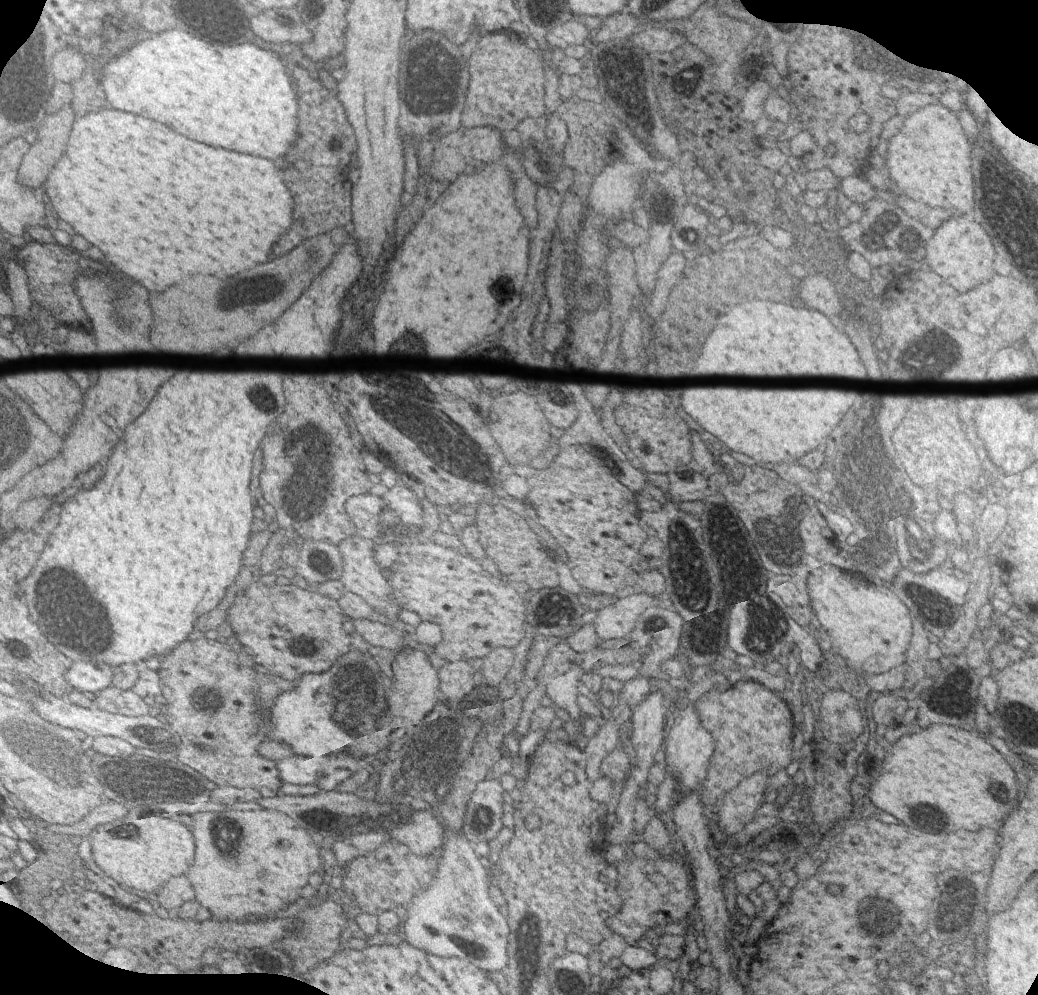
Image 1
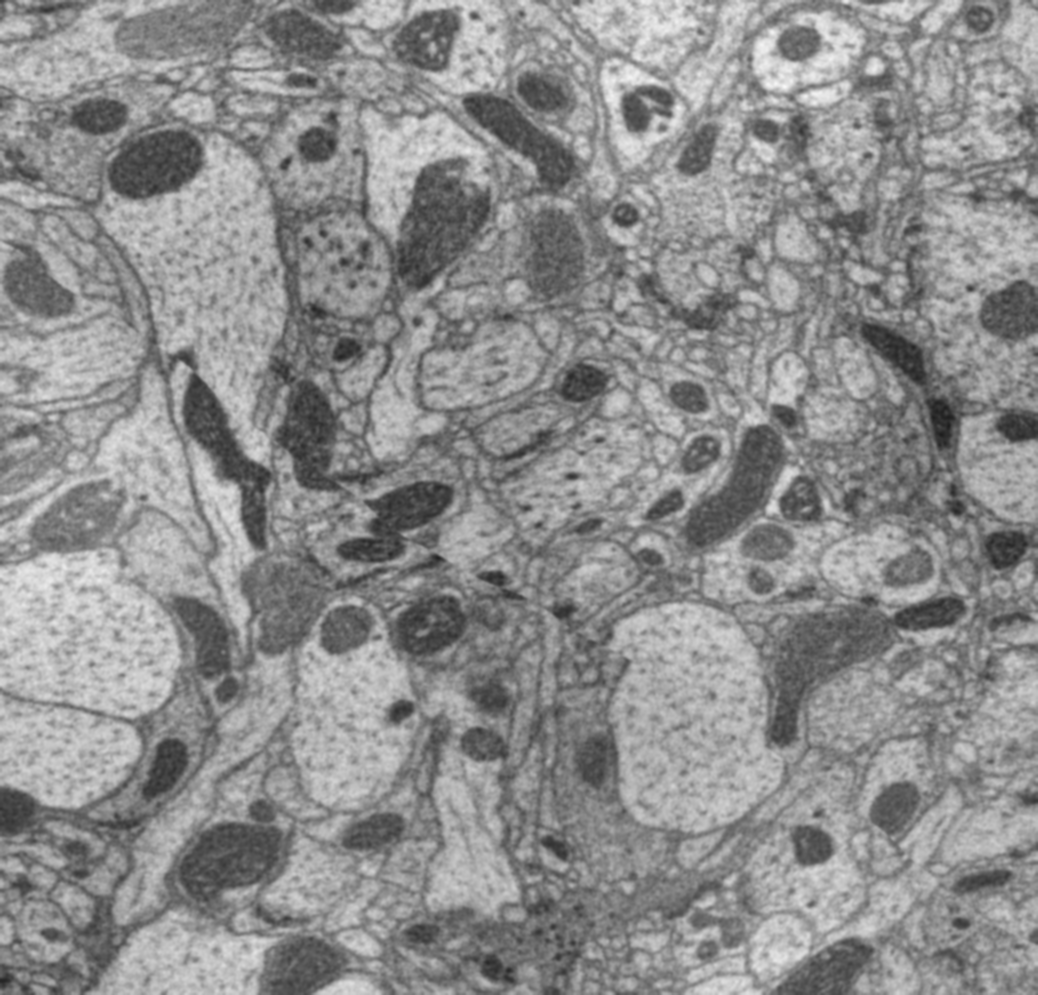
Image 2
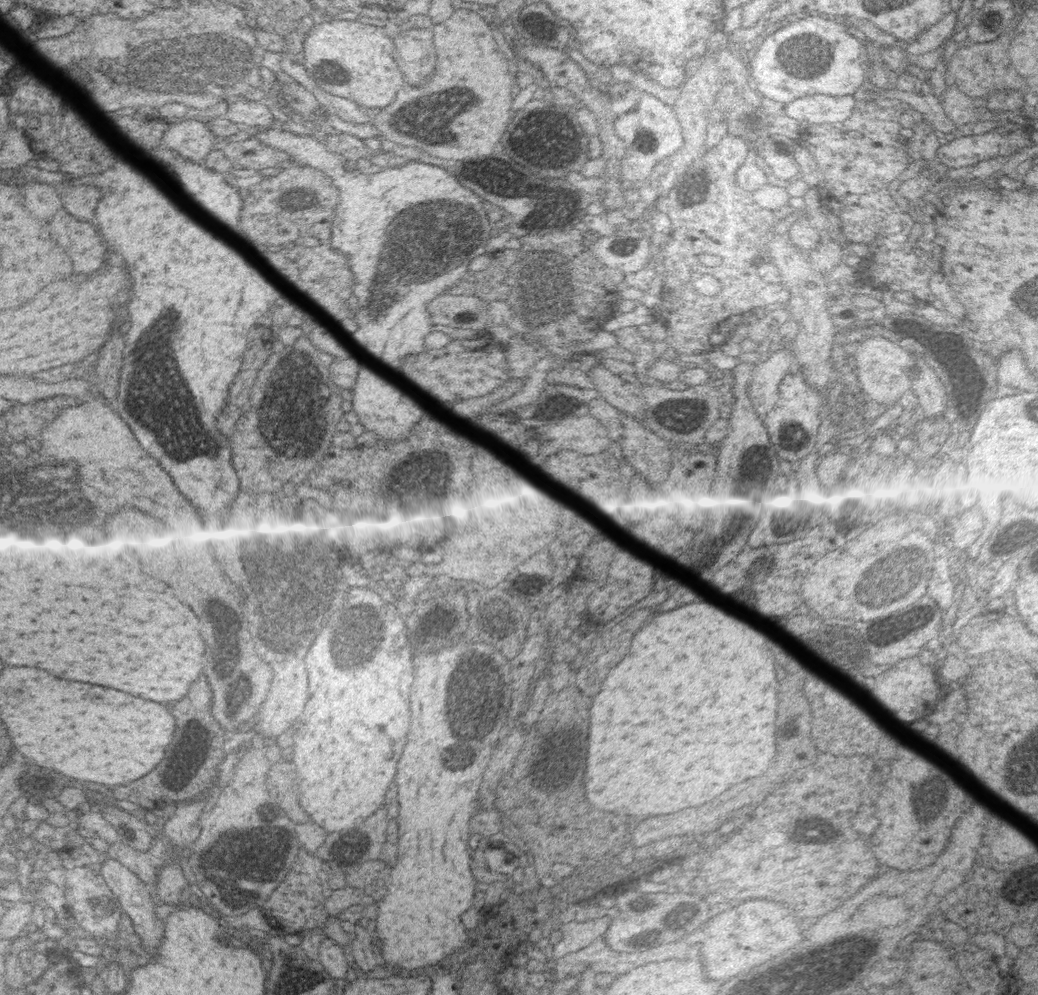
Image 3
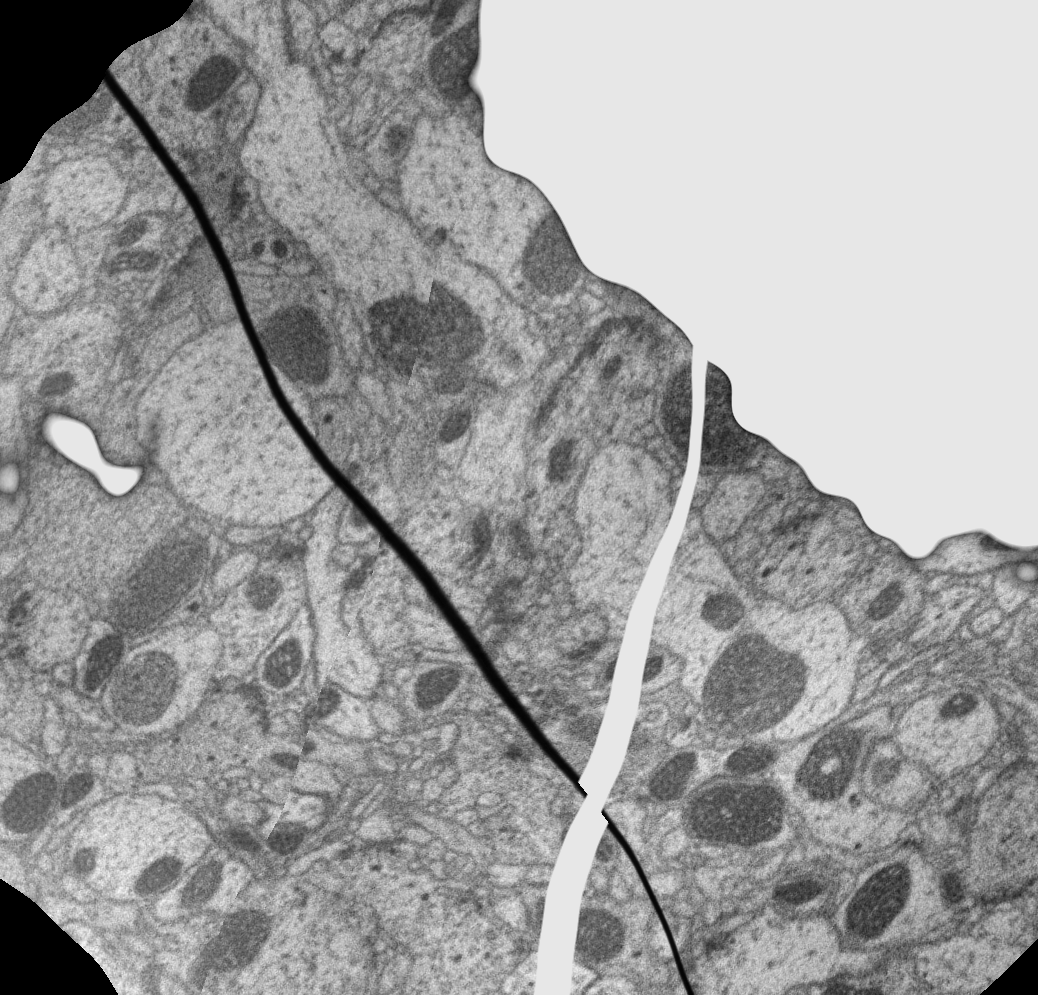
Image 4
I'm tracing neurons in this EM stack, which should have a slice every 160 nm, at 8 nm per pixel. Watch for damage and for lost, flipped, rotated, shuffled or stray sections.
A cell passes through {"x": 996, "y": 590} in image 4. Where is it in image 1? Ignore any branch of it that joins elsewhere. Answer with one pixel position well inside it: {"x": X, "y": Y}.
{"x": 93, "y": 677}

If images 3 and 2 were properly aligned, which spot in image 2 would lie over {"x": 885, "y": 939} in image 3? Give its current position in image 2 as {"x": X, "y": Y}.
{"x": 862, "y": 960}

